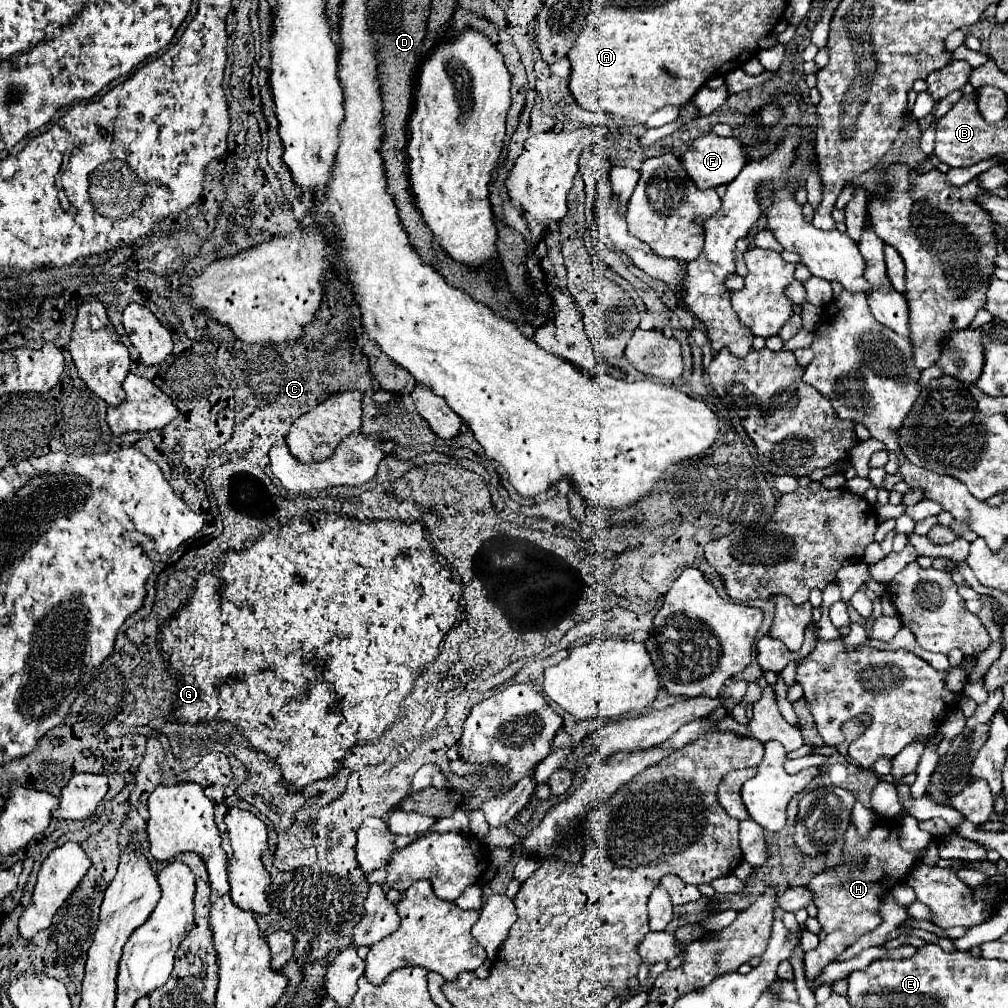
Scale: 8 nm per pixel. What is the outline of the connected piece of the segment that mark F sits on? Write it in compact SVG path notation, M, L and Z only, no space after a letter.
M709 132L691 142L689 150L681 156L681 162L699 190L717 188L721 184L729 184L741 172L741 168L745 166L745 148L739 144L737 138L721 138Z

